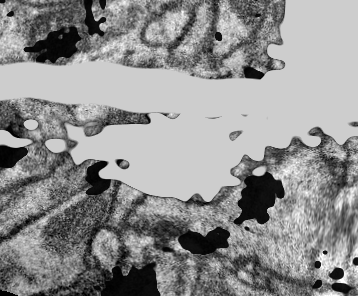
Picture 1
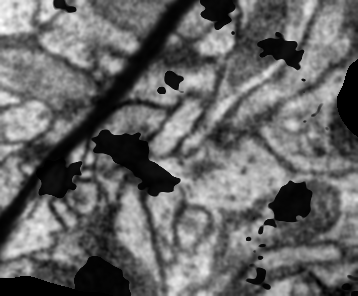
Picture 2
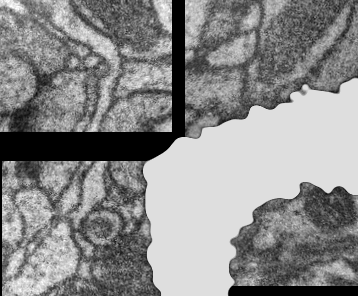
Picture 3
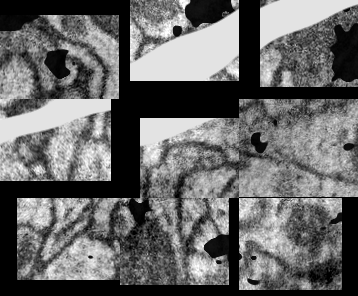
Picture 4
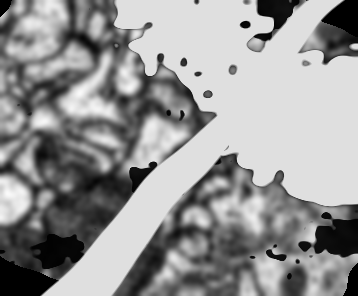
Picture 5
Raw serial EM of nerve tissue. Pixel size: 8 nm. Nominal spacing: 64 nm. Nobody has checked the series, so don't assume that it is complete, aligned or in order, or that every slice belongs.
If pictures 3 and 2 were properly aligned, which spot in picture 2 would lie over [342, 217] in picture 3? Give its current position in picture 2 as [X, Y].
[322, 220]

